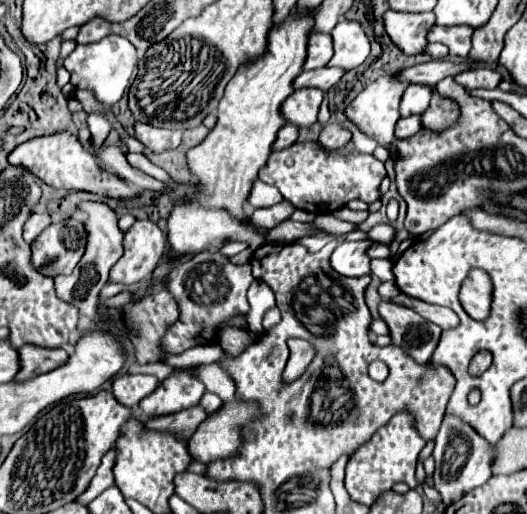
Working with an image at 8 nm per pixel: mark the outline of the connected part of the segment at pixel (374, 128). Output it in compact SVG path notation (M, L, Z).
M385 75L385 77L379 77L377 81L369 83L353 101L351 105L345 109L345 115L347 119L361 131L365 133L367 137L371 137L373 141L377 141L377 145L385 147L391 155L393 161L399 159L399 151L395 147L395 123L399 119L399 101L401 101L401 93L405 91L407 85L399 85L399 81L395 81L393 77Z

